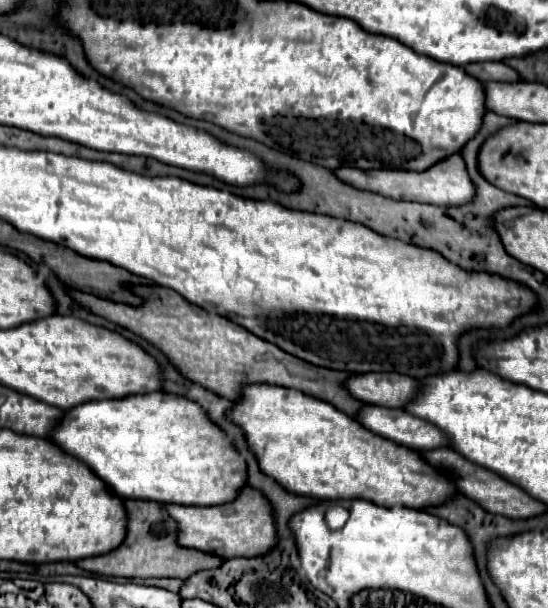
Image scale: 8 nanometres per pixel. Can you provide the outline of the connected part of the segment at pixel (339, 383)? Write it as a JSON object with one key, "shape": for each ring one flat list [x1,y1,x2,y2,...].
{"shape":[[137,286,135,294,145,298,145,304,141,308,117,304,111,300,101,300,97,296,83,294,83,292,73,292,73,298,79,300,85,308,89,308,93,314,109,318,111,322,121,324,135,334,141,334,145,340,161,348,189,380,201,384,203,388,227,400,239,400,241,390,247,384,267,382,275,386,295,388,301,390,303,394,321,398,351,418,357,418,361,408,365,406,365,402,355,400,345,388,347,378,353,376,351,372,337,372,337,370,311,366,301,358,285,354,275,344,269,344,267,340,251,334,243,326,187,302,185,298,181,298,181,294,173,290,159,288,159,286,153,288]]}

